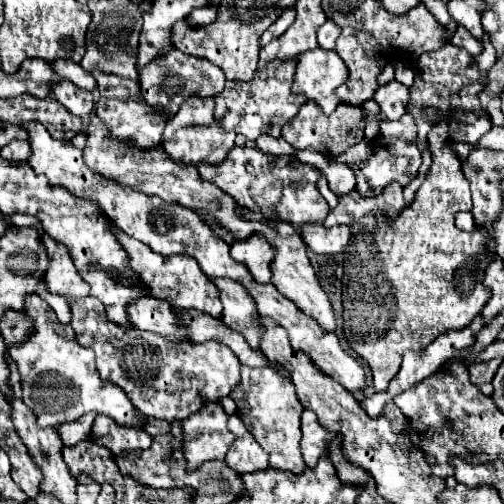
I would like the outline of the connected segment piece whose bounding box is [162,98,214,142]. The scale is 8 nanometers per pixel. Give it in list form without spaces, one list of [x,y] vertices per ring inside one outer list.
[[[190,98],[188,102],[184,102],[184,106],[180,106],[176,118],[172,118],[172,122],[166,124],[162,140],[166,142],[180,128],[212,126],[212,122],[214,122],[214,100],[212,98],[208,98],[208,100]]]

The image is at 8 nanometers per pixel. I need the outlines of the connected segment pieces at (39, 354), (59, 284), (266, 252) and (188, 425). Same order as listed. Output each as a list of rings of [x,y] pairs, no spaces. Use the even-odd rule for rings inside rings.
[[[30,296],[22,314],[32,320],[34,332],[24,342],[8,346],[8,352],[22,376],[22,400],[36,414],[38,426],[58,426],[74,422],[88,412],[98,412],[110,416],[122,426],[144,428],[144,418],[140,418],[140,412],[132,406],[124,390],[100,378],[94,364],[94,352],[76,342],[74,330],[60,324],[54,310],[40,296]]]
[[[44,234],[42,242],[48,250],[48,274],[46,274],[48,292],[64,296],[70,304],[78,302],[80,298],[86,298],[90,294],[88,284],[80,278],[80,274],[76,274],[74,262],[66,246],[60,246],[60,242],[52,240],[48,234]]]
[[[250,236],[248,240],[234,242],[230,250],[232,258],[244,264],[256,282],[270,282],[270,260],[274,256],[272,246],[262,236]]]
[[[206,402],[200,412],[182,422],[186,470],[196,470],[208,460],[224,460],[234,434],[226,428],[228,414],[218,402]]]

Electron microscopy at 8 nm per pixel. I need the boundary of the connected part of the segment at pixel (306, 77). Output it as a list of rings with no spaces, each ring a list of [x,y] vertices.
[[[316,48],[298,56],[292,92],[304,94],[314,100],[324,114],[330,114],[340,104],[334,90],[346,78],[348,70],[338,52]]]

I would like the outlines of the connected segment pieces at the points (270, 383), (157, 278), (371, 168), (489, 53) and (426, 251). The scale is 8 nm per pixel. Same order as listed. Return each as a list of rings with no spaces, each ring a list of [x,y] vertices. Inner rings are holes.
[[[272,364],[262,368],[240,366],[240,386],[232,390],[230,398],[236,402],[236,414],[252,432],[256,442],[268,452],[270,468],[302,472],[306,468],[302,452],[300,452],[300,414],[304,406],[298,402],[292,380],[280,374]]]
[[[108,220],[108,230],[112,230],[112,234],[116,234],[118,242],[122,244],[122,248],[128,256],[128,266],[144,280],[144,284],[150,286],[154,296],[168,300],[176,308],[194,308],[200,312],[208,312],[214,318],[220,318],[220,314],[222,314],[220,292],[216,290],[216,284],[212,284],[210,278],[200,270],[200,266],[196,266],[194,258],[156,254],[152,248],[144,246],[142,242],[128,238],[128,234],[124,234],[112,220]]]
[[[404,114],[400,120],[396,122],[382,122],[382,126],[388,124],[388,134],[382,128],[382,140],[388,138],[388,142],[384,142],[384,146],[388,148],[388,156],[372,156],[368,162],[364,164],[350,164],[350,168],[356,172],[356,188],[360,194],[364,196],[376,196],[382,192],[382,188],[390,182],[400,182],[402,186],[408,186],[414,178],[414,174],[418,172],[420,164],[422,164],[422,154],[416,148],[416,126],[412,122],[412,118],[408,114]],[[386,136],[386,138],[384,138]]]
[[[486,34],[482,36],[482,46],[484,46],[484,50],[478,56],[474,56],[474,60],[478,64],[478,70],[486,74],[494,66],[494,62],[496,62],[496,50],[492,50],[492,44],[488,42]]]
[[[440,122],[438,126],[434,126],[428,134],[428,140],[430,140],[430,152],[432,152],[432,166],[428,170],[428,176],[426,180],[422,182],[422,186],[416,190],[416,196],[414,196],[414,202],[404,210],[400,212],[400,216],[396,218],[394,224],[384,224],[382,220],[384,218],[374,218],[374,216],[364,216],[356,222],[352,222],[352,238],[348,242],[348,248],[344,250],[344,280],[342,280],[342,302],[344,302],[344,336],[350,344],[350,348],[354,352],[358,352],[358,356],[362,356],[370,370],[372,370],[372,386],[376,392],[382,392],[388,388],[388,382],[398,374],[398,368],[400,368],[400,362],[402,362],[402,354],[406,350],[414,350],[414,352],[422,352],[426,350],[428,344],[432,344],[440,334],[448,332],[448,330],[460,330],[464,326],[468,326],[468,322],[472,322],[480,310],[486,306],[491,294],[488,294],[488,288],[482,286],[482,276],[484,276],[484,268],[488,266],[488,258],[492,258],[492,254],[488,252],[488,246],[484,244],[486,242],[486,232],[484,230],[478,230],[478,232],[472,232],[472,234],[466,234],[462,230],[458,230],[454,226],[454,216],[456,212],[460,210],[472,210],[472,200],[470,200],[470,186],[468,186],[468,180],[464,178],[462,170],[460,170],[460,160],[456,156],[456,152],[448,146],[448,124],[446,122]]]

